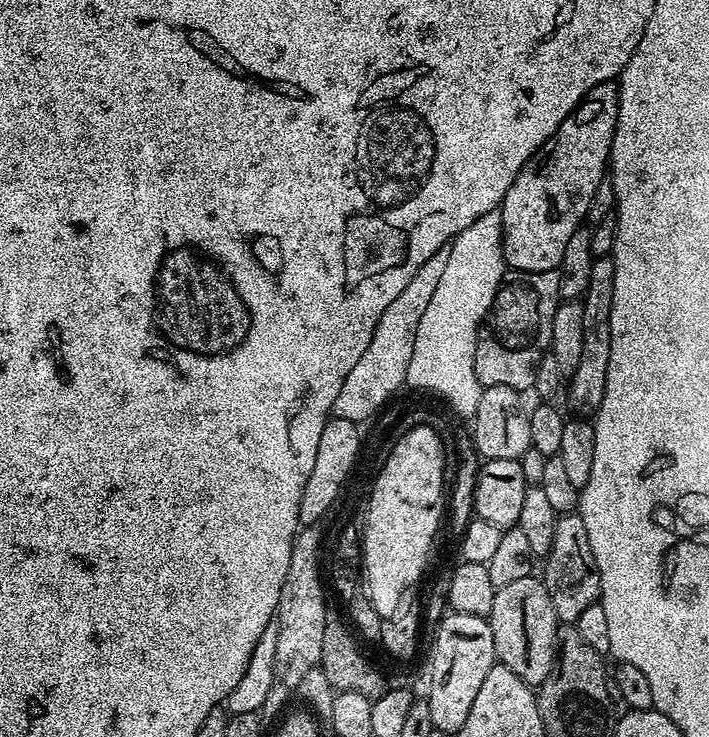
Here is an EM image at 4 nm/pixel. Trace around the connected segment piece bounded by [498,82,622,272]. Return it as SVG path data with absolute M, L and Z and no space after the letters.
M612 82L590 89L580 105L562 122L562 126L558 126L551 138L525 162L518 178L514 178L514 186L506 190L506 198L498 211L504 227L504 263L509 269L541 272L560 268L566 242L570 242L577 227L585 223L590 198L594 198L594 190L598 190L601 180L605 179L612 154L618 110L622 106L621 96L621 89Z

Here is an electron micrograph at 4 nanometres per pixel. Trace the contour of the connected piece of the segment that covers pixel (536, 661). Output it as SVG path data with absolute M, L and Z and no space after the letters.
M533 574L496 589L494 606L486 619L494 634L497 661L514 670L514 674L518 674L518 678L529 686L543 684L556 665L558 633L562 628L554 614L554 602L550 602L543 579Z

